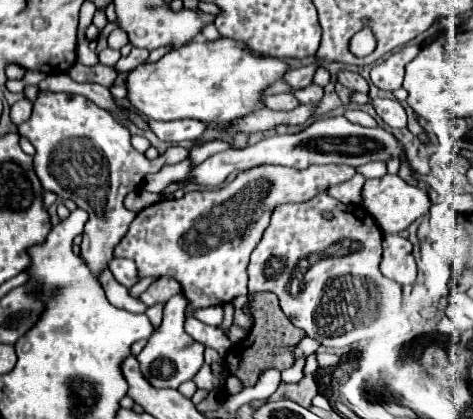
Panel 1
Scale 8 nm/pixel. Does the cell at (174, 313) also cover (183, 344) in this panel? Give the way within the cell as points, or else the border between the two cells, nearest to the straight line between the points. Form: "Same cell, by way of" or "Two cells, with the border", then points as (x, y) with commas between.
Same cell, by way of (175, 330)

